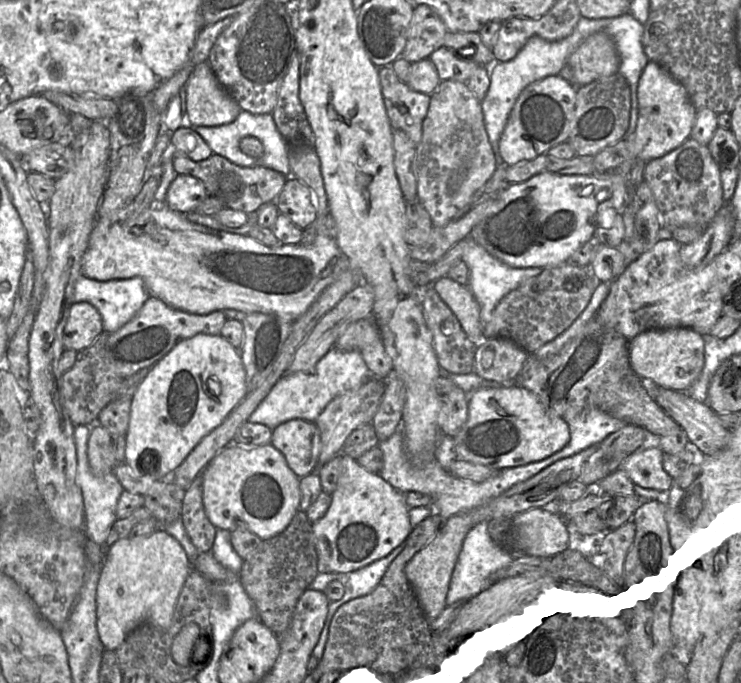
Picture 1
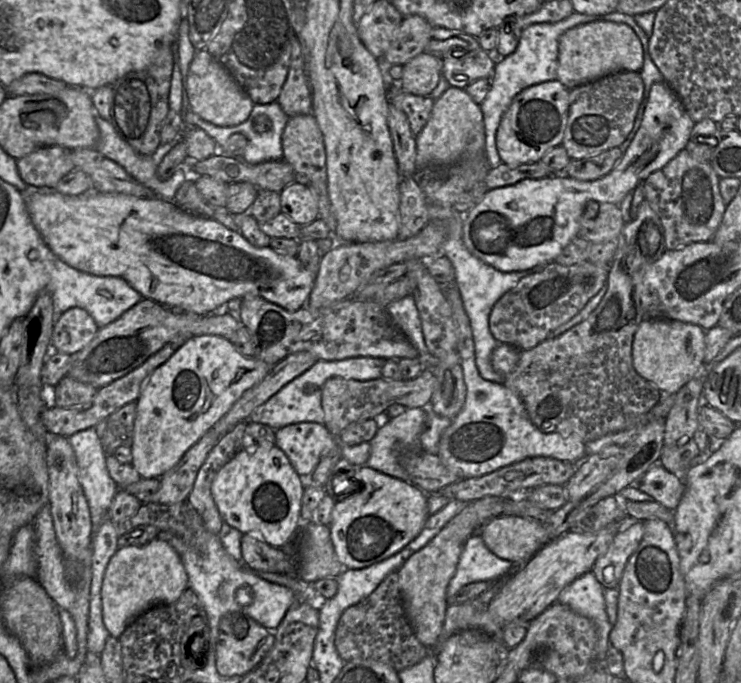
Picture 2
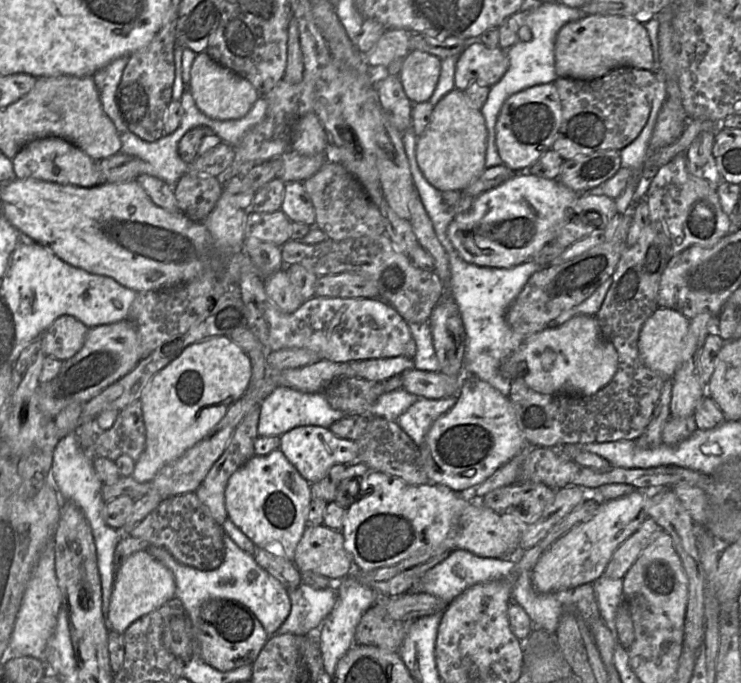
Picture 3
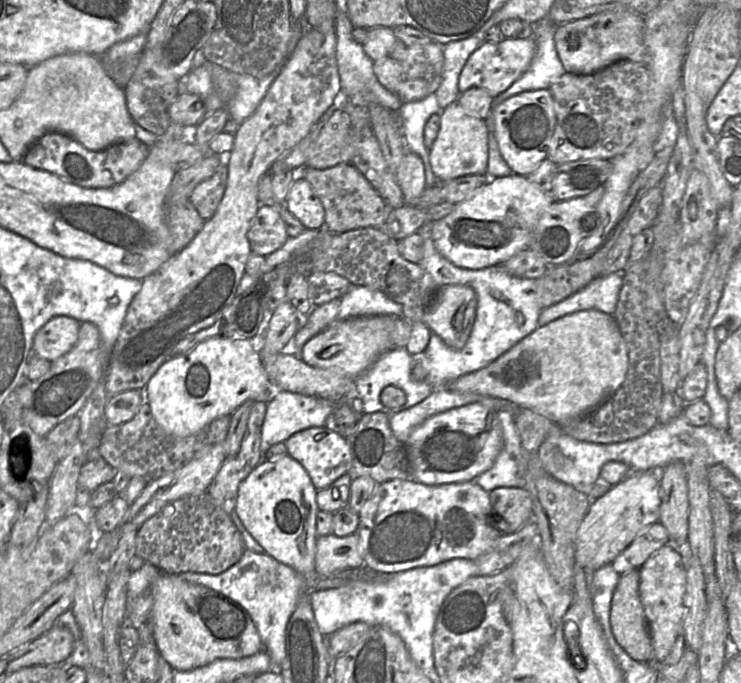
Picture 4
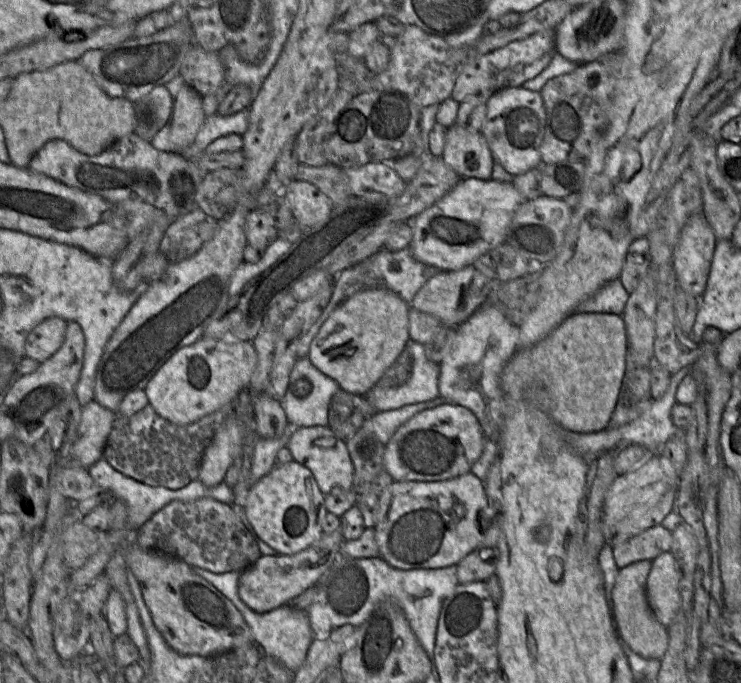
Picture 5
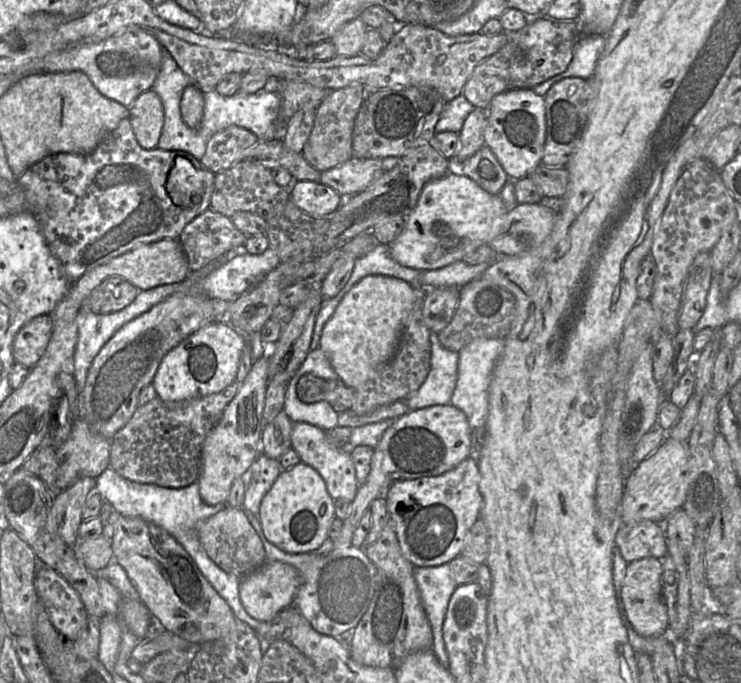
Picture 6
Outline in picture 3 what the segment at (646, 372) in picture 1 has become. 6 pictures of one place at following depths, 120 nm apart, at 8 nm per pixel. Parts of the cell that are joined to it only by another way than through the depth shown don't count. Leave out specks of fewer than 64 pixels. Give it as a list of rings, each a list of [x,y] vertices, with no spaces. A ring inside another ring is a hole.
[[[658,308],[643,324],[638,340],[639,356],[643,364],[666,379],[672,379],[680,365],[694,350],[690,320],[670,308]]]

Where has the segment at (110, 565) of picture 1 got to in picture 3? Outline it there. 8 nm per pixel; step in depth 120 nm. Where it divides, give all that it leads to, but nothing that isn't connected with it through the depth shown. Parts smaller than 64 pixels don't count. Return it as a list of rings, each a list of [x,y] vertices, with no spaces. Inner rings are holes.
[[[145,550],[131,554],[116,569],[111,594],[107,627],[124,634],[128,627],[158,609],[175,596],[176,584],[172,572]]]

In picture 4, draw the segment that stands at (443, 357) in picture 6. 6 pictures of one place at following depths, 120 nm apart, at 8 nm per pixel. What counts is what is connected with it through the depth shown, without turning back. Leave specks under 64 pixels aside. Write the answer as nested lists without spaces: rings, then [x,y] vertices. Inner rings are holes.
[[[406,347],[394,348],[382,353],[365,372],[354,378],[353,398],[362,401],[364,413],[382,412],[387,415],[398,413],[420,403],[433,392],[434,388],[426,380],[414,380],[412,378],[411,360],[412,355]],[[389,385],[398,387],[404,392],[406,400],[402,406],[389,408],[382,403],[381,391]]]

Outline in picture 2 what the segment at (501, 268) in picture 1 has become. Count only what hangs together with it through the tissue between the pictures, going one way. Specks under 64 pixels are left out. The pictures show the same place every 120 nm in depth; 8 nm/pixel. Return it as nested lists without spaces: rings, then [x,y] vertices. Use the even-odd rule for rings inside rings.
[[[427,202],[430,220],[442,220],[446,223],[447,238],[443,245],[442,253],[452,263],[455,270],[455,286],[458,289],[465,312],[470,320],[474,347],[475,363],[480,376],[490,382],[504,384],[505,377],[497,373],[491,364],[491,354],[499,345],[489,329],[489,317],[494,304],[509,290],[514,288],[518,282],[531,274],[541,272],[547,264],[539,264],[523,271],[502,272],[486,264],[471,254],[463,241],[463,215],[452,208]]]

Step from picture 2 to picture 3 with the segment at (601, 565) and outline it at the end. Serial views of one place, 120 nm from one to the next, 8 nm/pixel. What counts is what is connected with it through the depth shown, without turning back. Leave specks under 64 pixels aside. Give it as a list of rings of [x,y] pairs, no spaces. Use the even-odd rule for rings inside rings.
[[[646,518],[640,527],[613,553],[604,575],[623,579],[641,552],[650,545],[662,528],[651,518]]]

